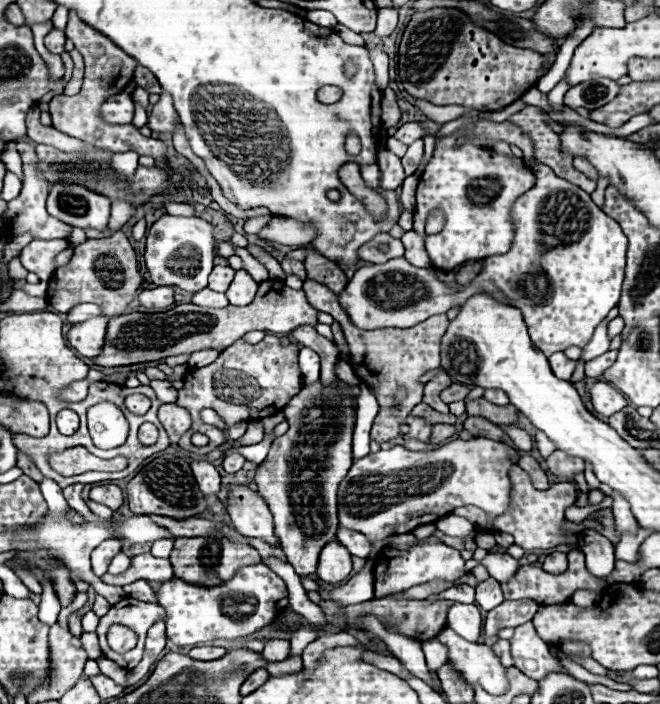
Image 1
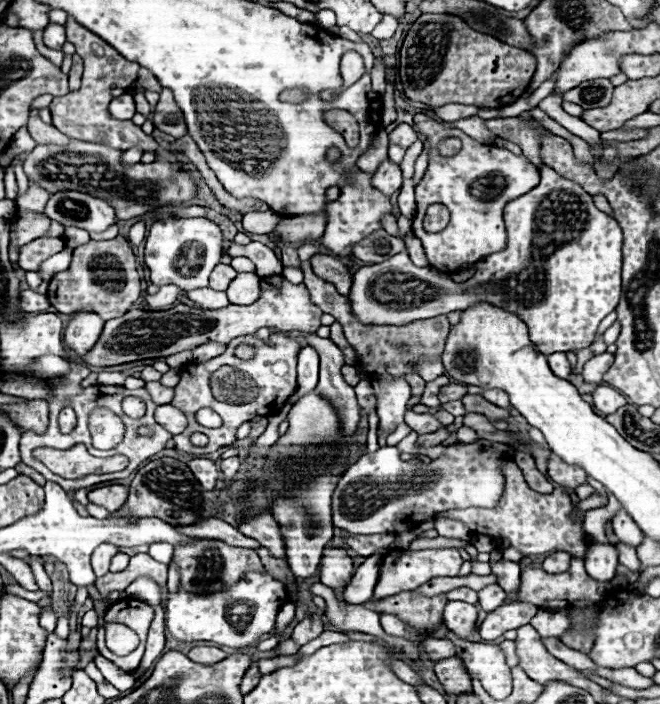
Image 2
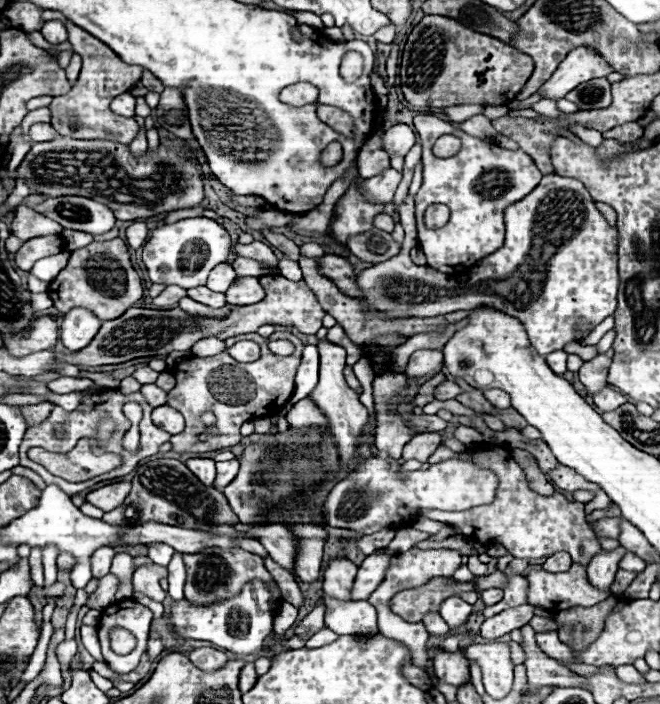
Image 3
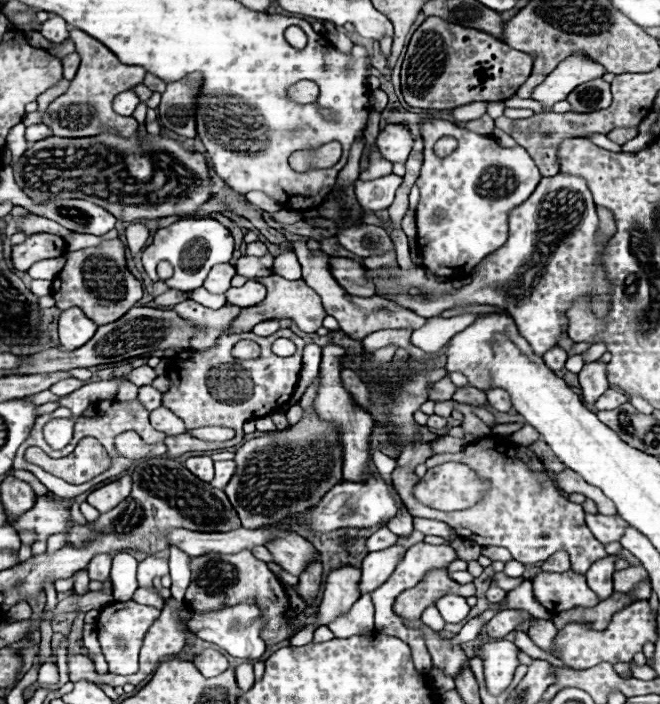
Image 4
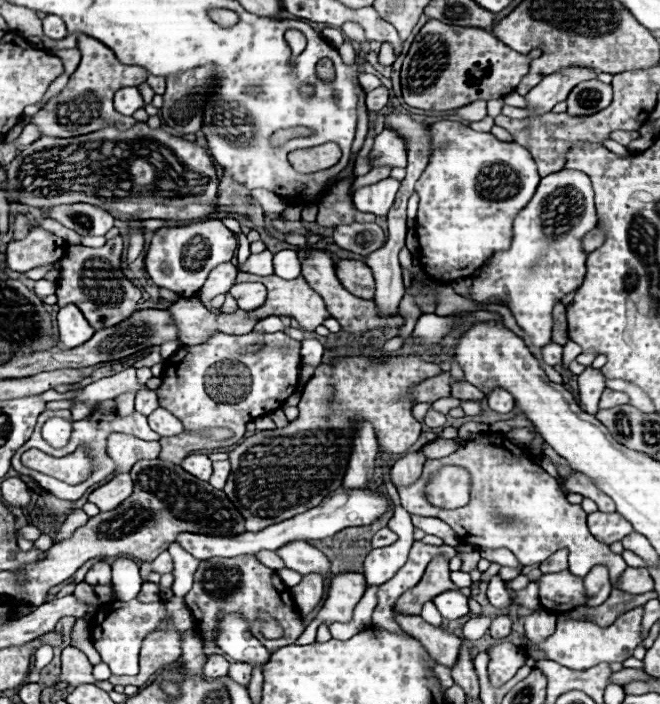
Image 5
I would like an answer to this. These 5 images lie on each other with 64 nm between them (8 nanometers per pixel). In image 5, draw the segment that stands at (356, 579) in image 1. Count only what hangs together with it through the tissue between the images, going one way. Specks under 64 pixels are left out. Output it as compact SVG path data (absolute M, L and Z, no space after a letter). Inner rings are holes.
M386 465L384 469L384 484L386 485L388 495L395 505L394 518L388 522L388 528L398 532L398 540L390 546L384 548L376 548L372 550L366 560L364 560L364 576L368 586L378 586L386 580L390 580L404 564L408 558L408 552L414 544L414 536L412 536L412 522L410 522L410 514L400 506L400 498L397 489L390 482L390 467Z

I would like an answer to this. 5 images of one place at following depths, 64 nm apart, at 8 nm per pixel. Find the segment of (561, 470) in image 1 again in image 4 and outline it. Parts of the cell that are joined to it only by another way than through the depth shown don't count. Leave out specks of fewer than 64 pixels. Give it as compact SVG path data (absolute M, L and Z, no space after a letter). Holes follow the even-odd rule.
M568 468L562 470L562 472L558 472L558 474L552 474L552 478L554 478L556 486L560 490L564 490L566 494L578 492L578 494L584 494L586 498L592 498L598 504L598 508L614 508L614 502L610 502L610 498L606 498L602 494L602 490L598 490L596 486L590 486L580 474L574 474Z

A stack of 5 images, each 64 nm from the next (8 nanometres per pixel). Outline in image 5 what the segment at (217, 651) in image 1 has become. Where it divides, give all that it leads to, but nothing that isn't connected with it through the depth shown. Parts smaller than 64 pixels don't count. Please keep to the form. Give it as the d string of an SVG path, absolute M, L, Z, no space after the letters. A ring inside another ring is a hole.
M208 656L208 662L204 666L204 674L210 676L210 678L218 678L218 676L226 676L228 674L228 666L230 662L224 658L224 656Z

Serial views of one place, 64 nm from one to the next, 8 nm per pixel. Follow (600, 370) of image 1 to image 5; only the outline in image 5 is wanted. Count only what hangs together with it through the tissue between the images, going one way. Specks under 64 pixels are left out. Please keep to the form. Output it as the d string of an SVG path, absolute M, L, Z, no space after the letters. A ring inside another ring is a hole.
M588 366L578 376L578 400L582 404L582 410L586 410L588 414L596 414L598 400L600 400L600 394L604 388L606 388L606 384L604 384L604 376L600 374L600 370Z

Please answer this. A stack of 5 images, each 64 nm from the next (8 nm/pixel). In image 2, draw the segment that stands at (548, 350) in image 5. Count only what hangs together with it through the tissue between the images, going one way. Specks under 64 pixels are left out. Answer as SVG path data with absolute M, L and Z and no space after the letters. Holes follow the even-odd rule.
M554 352L548 356L548 364L552 368L552 372L558 376L558 378L568 378L570 374L570 364L566 360L566 352Z

